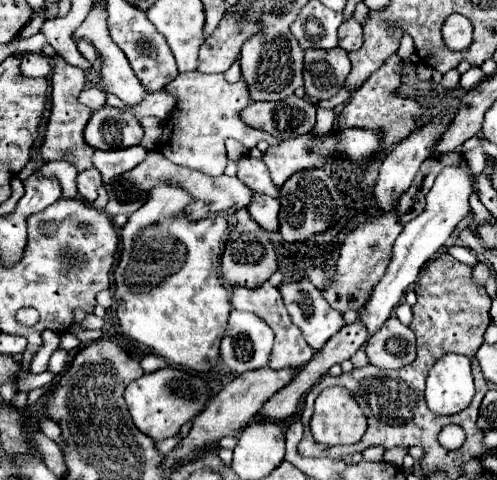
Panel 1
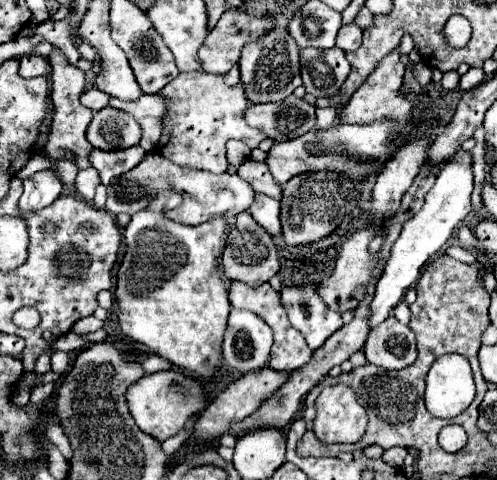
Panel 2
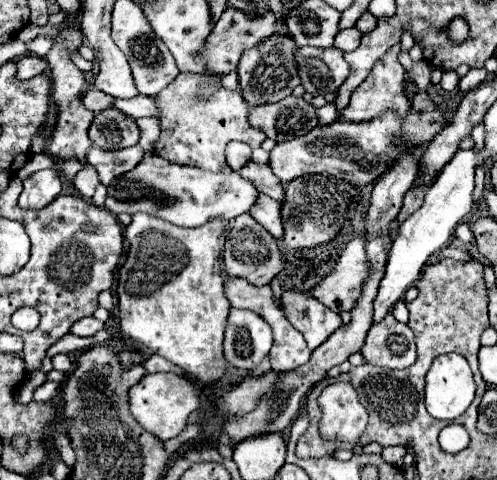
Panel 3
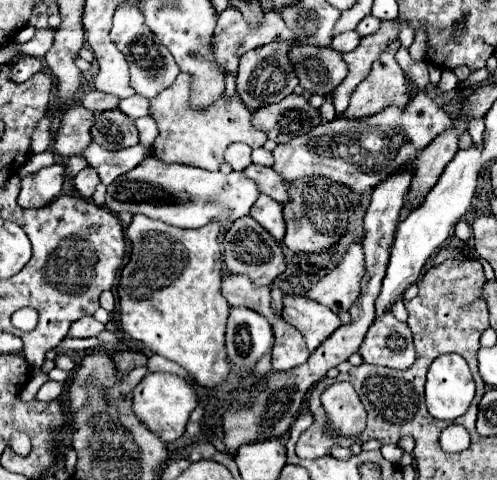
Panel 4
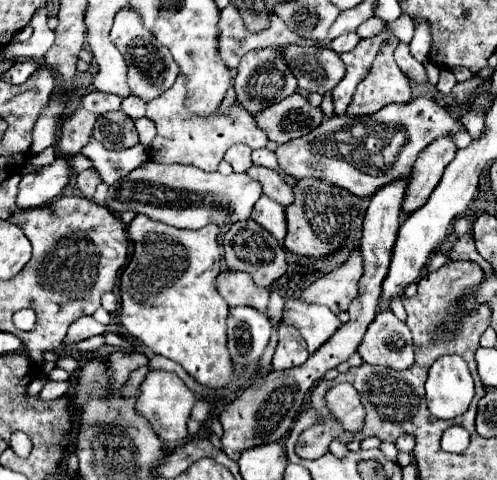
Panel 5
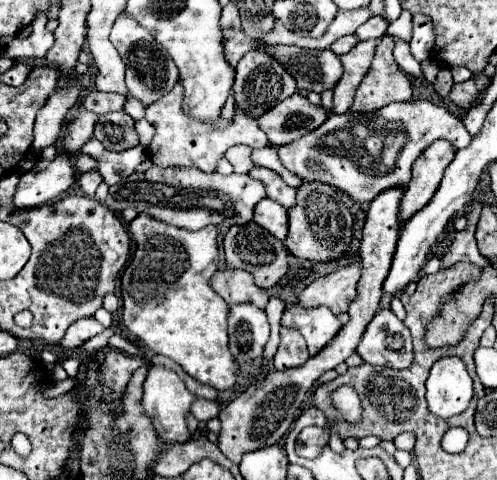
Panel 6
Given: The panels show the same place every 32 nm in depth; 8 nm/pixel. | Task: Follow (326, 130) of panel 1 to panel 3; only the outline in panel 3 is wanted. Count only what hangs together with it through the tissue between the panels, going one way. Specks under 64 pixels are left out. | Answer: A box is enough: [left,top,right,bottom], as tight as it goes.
[316,104,338,126]

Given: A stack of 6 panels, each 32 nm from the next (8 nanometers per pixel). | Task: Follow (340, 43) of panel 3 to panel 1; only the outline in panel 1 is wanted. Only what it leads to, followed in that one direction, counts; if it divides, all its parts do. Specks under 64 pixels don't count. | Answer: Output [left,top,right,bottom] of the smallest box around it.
[338,18,362,52]

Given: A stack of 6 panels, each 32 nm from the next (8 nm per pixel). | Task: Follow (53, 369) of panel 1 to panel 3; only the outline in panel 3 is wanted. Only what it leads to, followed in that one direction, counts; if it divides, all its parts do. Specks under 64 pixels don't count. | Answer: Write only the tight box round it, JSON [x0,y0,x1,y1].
[52,353,73,373]

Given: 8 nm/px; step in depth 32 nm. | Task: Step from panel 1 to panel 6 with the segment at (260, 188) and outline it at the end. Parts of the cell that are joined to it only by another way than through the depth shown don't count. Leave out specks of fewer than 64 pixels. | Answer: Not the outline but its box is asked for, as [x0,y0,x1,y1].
[248,166,296,208]

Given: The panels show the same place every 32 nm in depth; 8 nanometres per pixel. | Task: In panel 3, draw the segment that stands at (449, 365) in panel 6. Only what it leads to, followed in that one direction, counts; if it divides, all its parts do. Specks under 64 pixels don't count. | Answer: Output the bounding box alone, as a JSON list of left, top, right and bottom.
[426,354,474,420]

